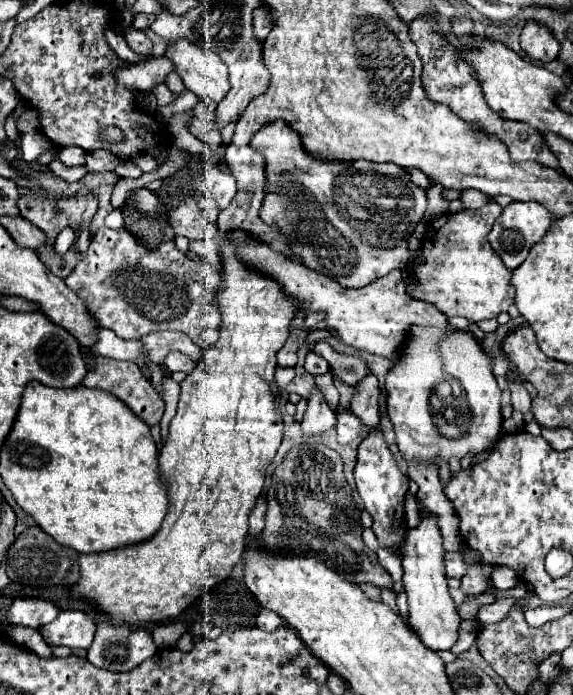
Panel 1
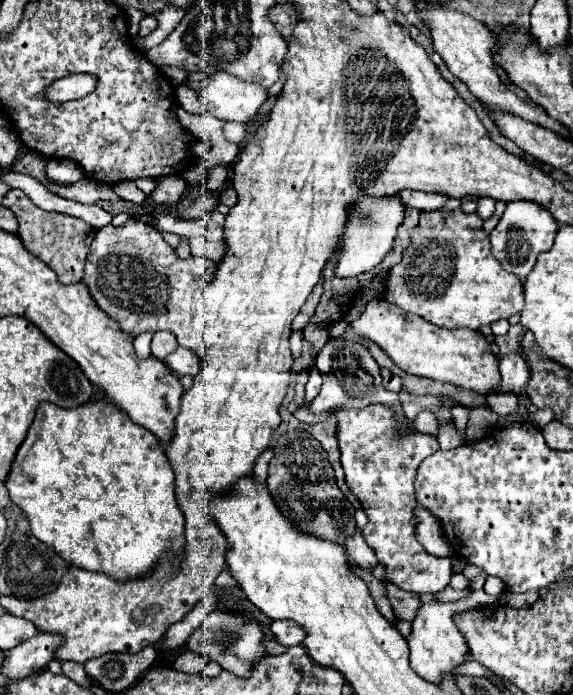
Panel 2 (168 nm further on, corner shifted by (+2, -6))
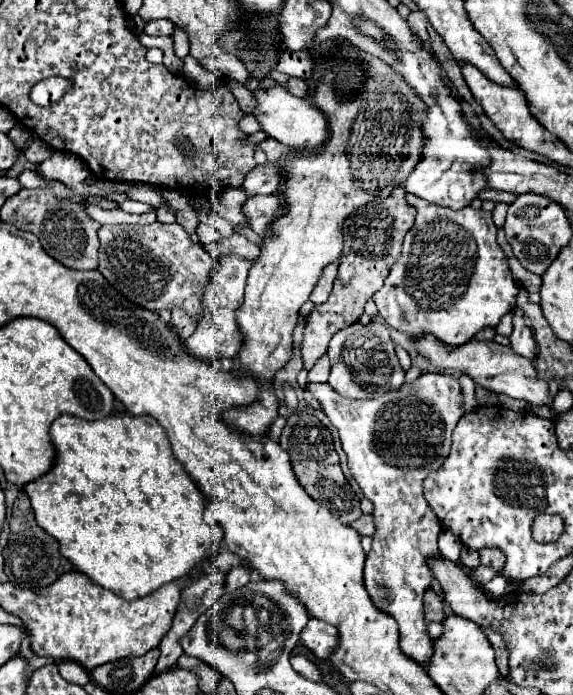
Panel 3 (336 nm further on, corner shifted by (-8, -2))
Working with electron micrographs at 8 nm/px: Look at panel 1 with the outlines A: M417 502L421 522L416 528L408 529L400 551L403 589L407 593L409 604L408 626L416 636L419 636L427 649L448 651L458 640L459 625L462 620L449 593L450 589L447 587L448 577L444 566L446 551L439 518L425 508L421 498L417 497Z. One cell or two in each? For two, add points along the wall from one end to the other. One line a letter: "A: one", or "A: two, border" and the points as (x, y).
A: one

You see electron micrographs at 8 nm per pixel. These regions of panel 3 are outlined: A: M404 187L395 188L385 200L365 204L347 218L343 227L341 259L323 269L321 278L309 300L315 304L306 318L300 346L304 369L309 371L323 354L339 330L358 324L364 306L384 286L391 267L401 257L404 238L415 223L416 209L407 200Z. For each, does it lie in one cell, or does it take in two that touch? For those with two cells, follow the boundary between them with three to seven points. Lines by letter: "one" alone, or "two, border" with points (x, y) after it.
A: two, border (338, 261), (337, 273), (328, 297), (322, 303), (315, 305)

